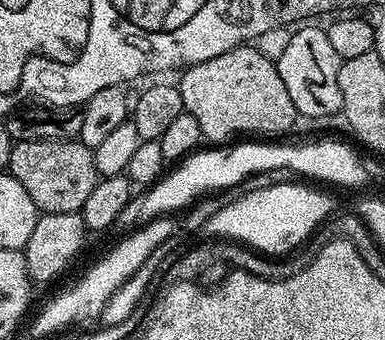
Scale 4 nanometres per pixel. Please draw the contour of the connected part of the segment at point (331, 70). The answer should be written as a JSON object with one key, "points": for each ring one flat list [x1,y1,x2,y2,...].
{"points":[[316,24,301,25,292,33,290,44,286,44,286,52,282,52,275,63,278,76,282,76,282,84,286,84,286,92,290,92,290,100,294,100,297,115,328,118,331,114,339,115,344,109,342,88,338,88,338,72,342,59,330,45,327,29,320,27,319,30,312,25]]}

